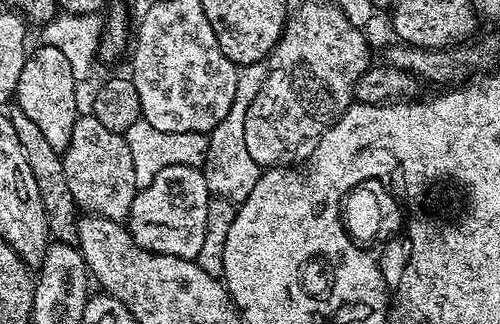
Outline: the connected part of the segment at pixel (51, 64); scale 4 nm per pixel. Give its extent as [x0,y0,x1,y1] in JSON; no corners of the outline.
[16,44,80,151]

